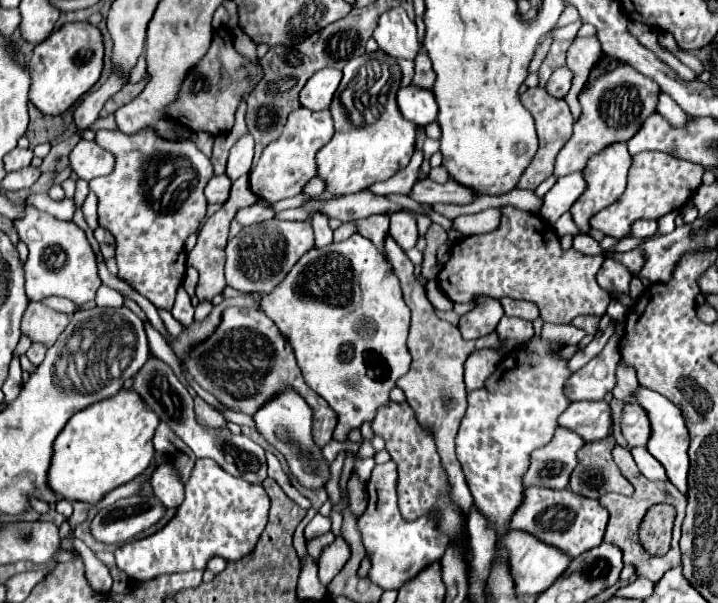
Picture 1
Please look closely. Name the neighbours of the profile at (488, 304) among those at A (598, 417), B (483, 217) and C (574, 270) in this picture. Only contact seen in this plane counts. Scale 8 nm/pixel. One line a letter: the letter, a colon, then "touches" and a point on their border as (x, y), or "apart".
A: apart
B: apart
C: touches (486, 294)

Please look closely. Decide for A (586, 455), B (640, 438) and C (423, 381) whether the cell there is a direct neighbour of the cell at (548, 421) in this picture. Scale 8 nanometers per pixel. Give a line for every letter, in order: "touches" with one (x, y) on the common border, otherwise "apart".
A: apart
B: apart
C: touches (457, 457)

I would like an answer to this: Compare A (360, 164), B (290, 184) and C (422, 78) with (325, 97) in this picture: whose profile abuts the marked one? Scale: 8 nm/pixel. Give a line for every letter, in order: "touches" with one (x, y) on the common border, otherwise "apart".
A: touches (337, 89)
B: touches (311, 109)
C: apart

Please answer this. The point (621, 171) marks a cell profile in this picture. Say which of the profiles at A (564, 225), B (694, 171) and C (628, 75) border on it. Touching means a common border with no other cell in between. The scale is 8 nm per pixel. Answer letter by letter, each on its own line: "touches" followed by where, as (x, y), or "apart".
A: touches (574, 222)
B: touches (616, 200)
C: touches (603, 151)

